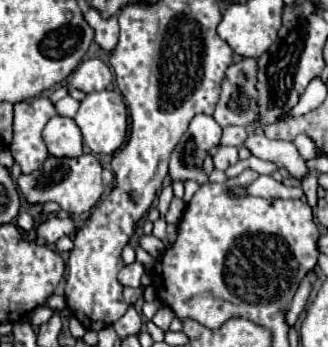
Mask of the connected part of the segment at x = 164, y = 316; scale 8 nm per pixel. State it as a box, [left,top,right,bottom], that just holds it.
[152,306,174,330]

